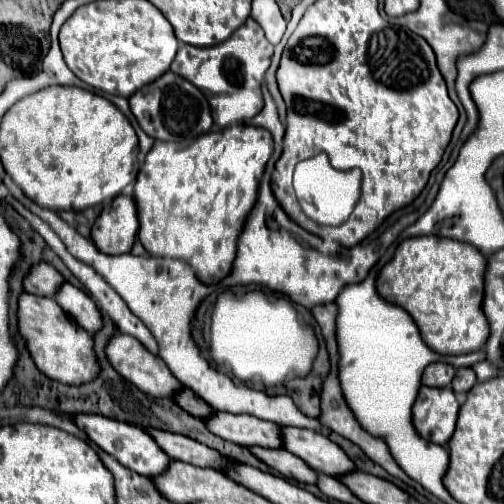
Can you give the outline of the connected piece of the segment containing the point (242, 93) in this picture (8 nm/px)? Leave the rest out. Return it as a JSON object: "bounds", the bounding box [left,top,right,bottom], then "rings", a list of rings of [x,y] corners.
{"bounds":[170,18,274,128],"rings":[[[248,18],[228,40],[218,46],[196,48],[182,44],[170,70],[184,76],[206,94],[214,122],[220,128],[226,128],[230,124],[250,120],[262,110],[262,82],[270,66],[272,52],[274,46],[266,40],[262,28],[252,18]]]}

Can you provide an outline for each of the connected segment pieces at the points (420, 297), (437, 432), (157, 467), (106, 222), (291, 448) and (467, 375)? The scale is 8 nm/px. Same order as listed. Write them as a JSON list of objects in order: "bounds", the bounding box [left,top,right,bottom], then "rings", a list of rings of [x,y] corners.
[{"bounds":[376,236,488,354],"rings":[[[414,236],[398,244],[392,260],[376,278],[378,294],[404,308],[416,322],[422,340],[438,354],[468,354],[482,348],[488,336],[488,322],[482,312],[482,270],[486,258],[470,244]]]},{"bounds":[412,388,458,446],"rings":[[[426,388],[418,390],[416,402],[412,406],[412,424],[416,432],[434,444],[446,446],[458,418],[458,402],[454,392],[446,388]]]},{"bounds":[68,414,170,476],"rings":[[[68,414],[68,418],[80,430],[84,430],[86,436],[94,444],[98,444],[104,452],[112,454],[122,466],[126,466],[126,468],[142,474],[142,476],[156,476],[158,472],[164,472],[168,462],[170,462],[170,458],[158,448],[158,444],[138,426],[126,424],[126,422],[120,422],[120,420],[110,420],[106,416],[90,416],[90,414]]]},{"bounds":[92,196,138,256],"rings":[[[116,196],[108,210],[104,208],[92,226],[92,242],[100,252],[116,256],[130,252],[138,232],[136,204],[130,196]]]},{"bounds":[280,428,354,476],"rings":[[[282,428],[280,438],[282,438],[284,450],[304,460],[316,472],[340,476],[340,474],[354,470],[352,460],[338,448],[338,444],[330,442],[326,436],[314,430]]]},{"bounds":[452,368,476,394],"rings":[[[458,368],[456,370],[456,376],[452,380],[452,390],[456,394],[464,394],[468,392],[472,386],[476,384],[476,374],[472,368]]]}]

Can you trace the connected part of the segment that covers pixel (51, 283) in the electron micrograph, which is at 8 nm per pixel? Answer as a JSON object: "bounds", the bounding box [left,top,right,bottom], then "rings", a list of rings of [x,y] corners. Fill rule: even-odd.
{"bounds":[22,262,64,296],"rings":[[[38,262],[38,264],[32,264],[32,268],[28,270],[28,274],[22,280],[22,286],[30,294],[52,296],[62,280],[64,278],[60,276],[60,272],[54,266],[46,264],[46,262]]]}

